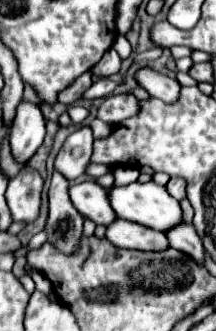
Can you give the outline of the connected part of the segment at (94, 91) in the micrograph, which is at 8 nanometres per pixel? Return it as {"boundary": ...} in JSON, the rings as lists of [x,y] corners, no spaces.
{"boundary":[[[100,78],[100,80],[96,80],[96,82],[88,88],[88,92],[84,94],[84,98],[94,100],[94,98],[100,98],[100,96],[110,96],[118,86],[120,86],[120,82],[114,82],[114,80],[110,80],[110,78]]]}

